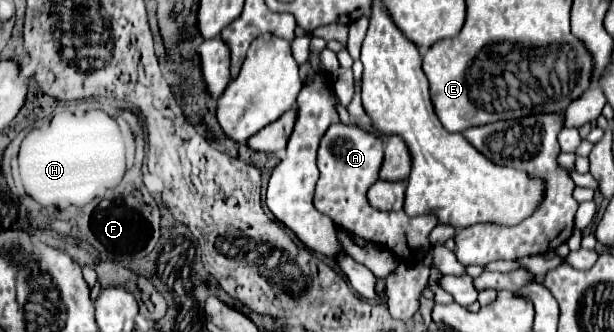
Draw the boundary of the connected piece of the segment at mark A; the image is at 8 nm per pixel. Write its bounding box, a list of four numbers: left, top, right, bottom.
[315,122,437,260]

